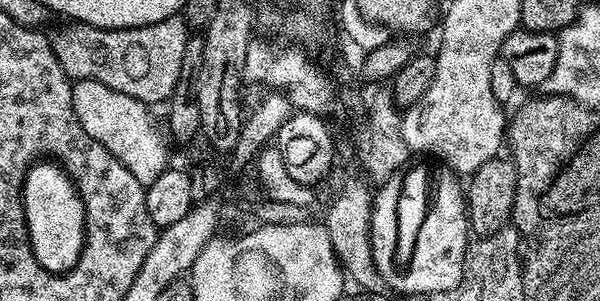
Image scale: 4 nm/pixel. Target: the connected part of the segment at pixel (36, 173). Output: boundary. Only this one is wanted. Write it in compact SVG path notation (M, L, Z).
M40 161L28 170L24 179L24 220L32 252L42 269L62 275L76 264L84 248L84 202L63 167Z

